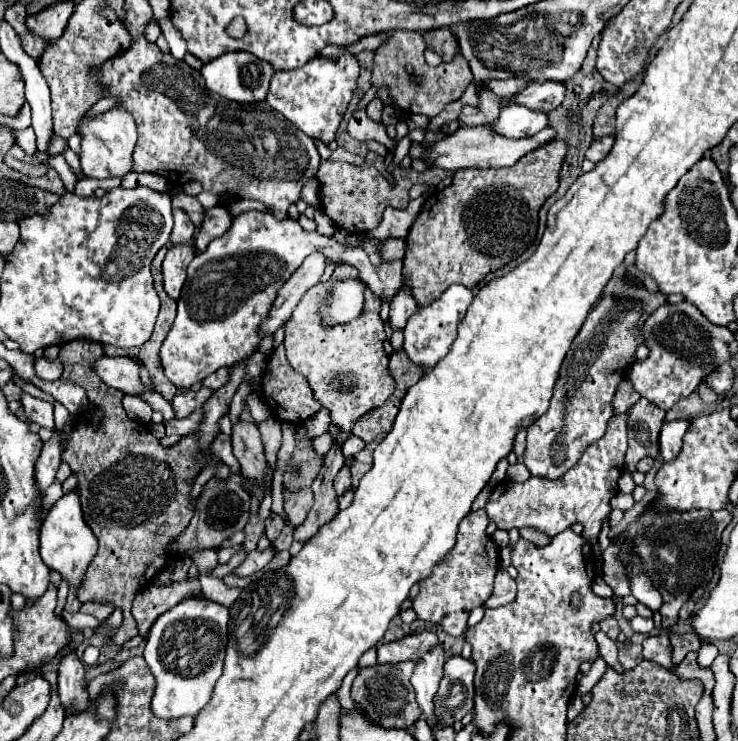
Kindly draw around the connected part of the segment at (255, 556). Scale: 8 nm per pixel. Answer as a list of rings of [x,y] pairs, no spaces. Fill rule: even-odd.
[[[269,545],[265,551],[251,551],[245,559],[245,563],[241,567],[235,569],[237,575],[251,575],[251,573],[257,573],[259,569],[263,569],[273,557],[275,557],[275,547]]]

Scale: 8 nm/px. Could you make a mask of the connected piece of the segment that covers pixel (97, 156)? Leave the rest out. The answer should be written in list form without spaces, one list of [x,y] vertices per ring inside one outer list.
[[[113,107],[95,117],[89,119],[83,117],[77,123],[77,135],[81,135],[79,163],[85,177],[93,177],[93,179],[107,179],[115,175],[123,177],[125,173],[131,171],[131,155],[137,143],[137,127],[129,111],[123,111],[123,107]]]

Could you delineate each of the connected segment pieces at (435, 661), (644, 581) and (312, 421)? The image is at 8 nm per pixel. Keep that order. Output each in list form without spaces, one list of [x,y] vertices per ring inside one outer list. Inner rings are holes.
[[[439,643],[437,647],[431,647],[433,651],[427,651],[423,659],[417,661],[415,673],[411,677],[411,685],[417,693],[417,703],[423,709],[423,715],[427,723],[437,723],[433,715],[433,695],[437,693],[439,679],[443,677],[443,665],[445,665],[445,647]]]
[[[641,567],[631,569],[631,591],[639,603],[647,605],[651,611],[659,611],[663,599],[659,595],[659,591],[653,587],[653,583],[647,579],[647,575],[643,573]]]
[[[323,407],[304,422],[308,437],[313,438],[326,433],[330,421],[329,411]]]

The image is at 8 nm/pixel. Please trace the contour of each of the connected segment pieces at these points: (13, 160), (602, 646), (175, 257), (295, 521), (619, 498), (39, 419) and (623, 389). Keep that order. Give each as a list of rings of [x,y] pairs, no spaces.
[[[15,143],[15,147],[11,147],[11,151],[7,151],[5,163],[9,167],[13,167],[25,175],[33,175],[33,177],[43,177],[47,173],[47,165],[37,155],[27,155],[17,143]]]
[[[599,631],[595,635],[597,645],[599,645],[599,659],[603,659],[607,663],[607,667],[611,667],[613,671],[623,673],[624,669],[619,662],[619,647],[615,641],[611,641],[603,631]]]
[[[193,243],[187,245],[171,245],[165,259],[163,259],[163,289],[171,299],[179,299],[183,281],[185,281],[185,271],[195,257],[195,247]]]
[[[301,493],[301,497],[283,497],[283,507],[291,525],[299,527],[313,507],[313,493]]]
[[[617,493],[616,496],[614,496],[611,501],[611,507],[614,509],[619,508],[622,511],[626,511],[630,509],[634,505],[635,501],[632,497],[631,494],[622,494],[622,493]]]
[[[27,393],[21,395],[21,405],[25,409],[25,415],[29,417],[29,421],[37,423],[39,427],[47,427],[47,429],[53,429],[53,405],[51,403],[45,403],[41,399],[35,399]]]
[[[625,379],[617,393],[615,393],[615,399],[613,399],[613,407],[615,407],[615,413],[625,413],[631,405],[635,405],[637,401],[641,399],[641,395],[631,387],[631,381]]]

